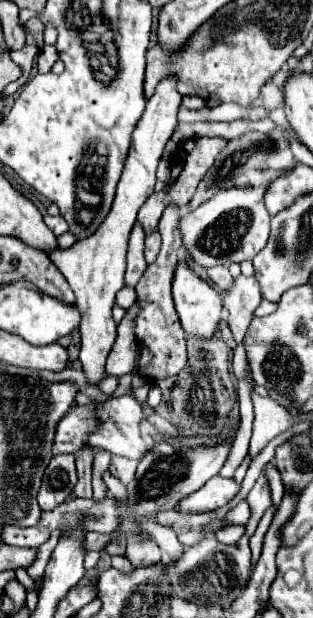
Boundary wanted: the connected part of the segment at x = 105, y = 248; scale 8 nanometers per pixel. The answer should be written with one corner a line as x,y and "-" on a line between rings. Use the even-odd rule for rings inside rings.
164,79
158,87
152,99
148,99
146,111
136,125
132,133
130,151
124,163
122,177
118,181
116,197
112,203
110,213
100,223
96,233
90,237
76,241
70,249
50,251
50,259
60,269
60,273
70,283
74,295
76,295
76,307
82,315
78,331
80,331
81,345
79,360
82,371
86,375
86,381
90,385
98,385
106,377
106,357
116,341
116,323
112,319
112,305
116,293
124,287
124,271
126,271
126,249
128,249
128,237
132,231
132,225
136,223
136,215
148,195
154,191
156,181
156,167
162,157
162,151
166,147
166,141
172,137
178,119
178,107
180,107
182,95
176,93
176,79

